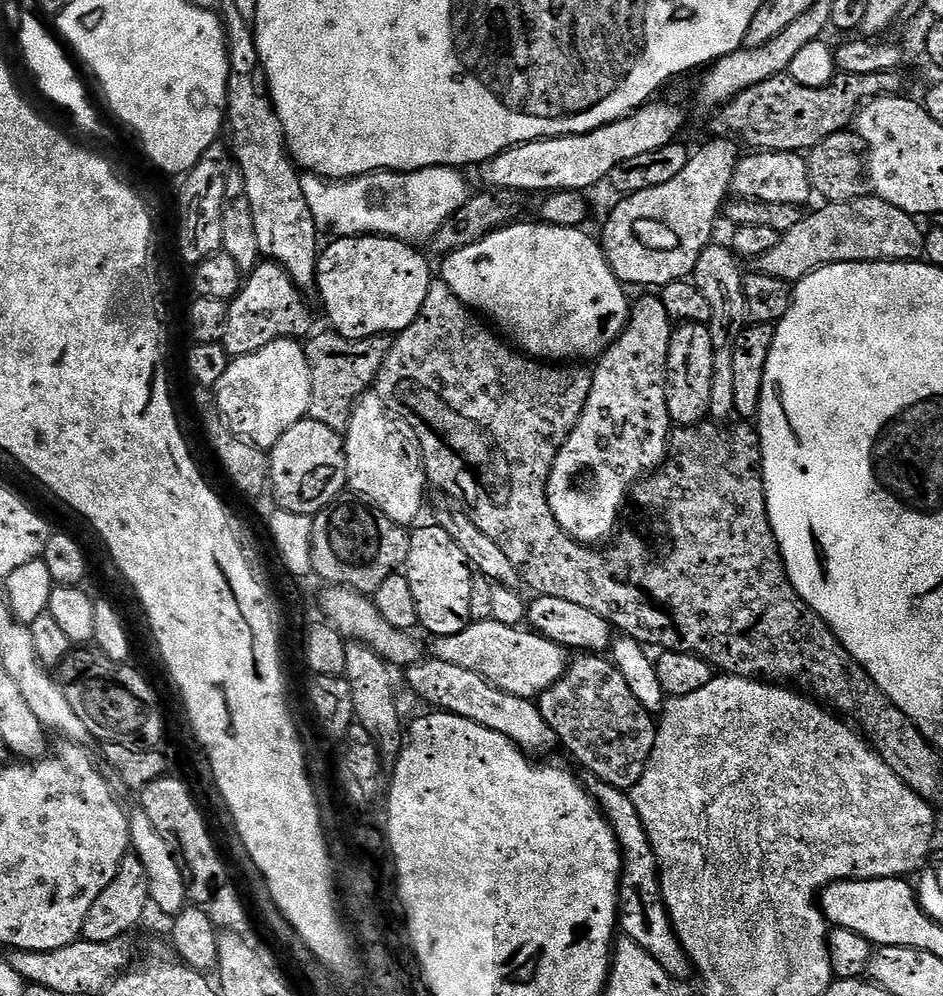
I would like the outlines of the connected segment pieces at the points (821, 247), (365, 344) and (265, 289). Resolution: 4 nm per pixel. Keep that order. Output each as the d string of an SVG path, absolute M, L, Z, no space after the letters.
M869 194L859 196L853 200L828 202L820 207L824 208L818 209L817 212L809 211L802 218L802 222L798 222L798 226L780 233L778 246L774 246L774 250L760 256L758 261L759 271L774 278L798 282L812 272L831 264L858 264L861 260L907 260L916 262L923 257L926 232L925 229L920 229L921 221L910 215L906 210L898 210L898 206L890 206L890 202L886 202L878 195Z
M331 330L307 337L304 353L310 368L310 406L308 416L322 422L335 432L343 433L348 417L361 396L375 385L382 362L388 357L390 340L387 335L368 336L364 340L351 340Z
M271 262L257 264L253 272L247 273L240 292L228 306L226 334L222 343L229 357L254 354L262 350L262 346L270 346L270 342L307 337L312 316L308 313L308 304L304 300L307 300L305 293L300 291L290 274L282 270L282 266Z

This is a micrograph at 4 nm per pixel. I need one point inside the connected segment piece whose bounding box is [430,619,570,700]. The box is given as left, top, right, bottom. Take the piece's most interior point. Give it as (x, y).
(525, 664)

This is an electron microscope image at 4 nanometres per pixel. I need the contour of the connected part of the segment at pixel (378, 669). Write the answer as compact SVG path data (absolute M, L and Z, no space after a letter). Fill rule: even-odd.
M352 642L344 649L346 666L343 677L350 686L350 694L354 698L355 723L370 734L376 744L376 750L381 761L391 766L396 763L396 755L404 745L406 735L405 725L400 725L400 708L396 705L396 688L392 685L392 672L387 660L364 644Z

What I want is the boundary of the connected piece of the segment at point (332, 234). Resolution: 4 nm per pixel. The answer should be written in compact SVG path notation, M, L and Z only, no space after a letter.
M423 168L417 172L371 172L365 176L355 176L352 180L326 180L323 176L314 176L311 174L301 175L302 194L306 194L306 202L310 205L310 214L314 214L316 227L321 233L324 232L328 238L339 238L341 236L391 236L394 240L403 240L405 242L420 242L416 240L431 241L434 233L447 222L447 220L457 212L463 204L468 201L470 189L468 189L468 180L463 171L455 168Z

